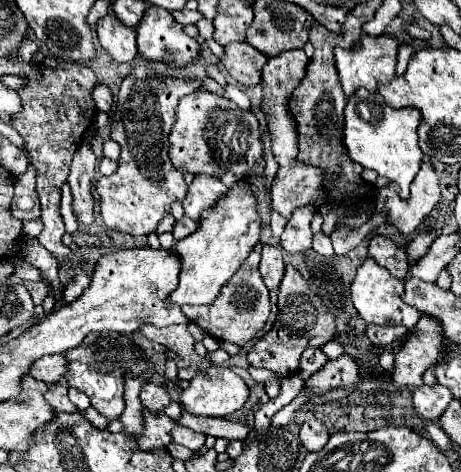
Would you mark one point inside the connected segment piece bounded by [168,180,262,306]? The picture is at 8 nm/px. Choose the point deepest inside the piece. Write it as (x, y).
(226, 233)

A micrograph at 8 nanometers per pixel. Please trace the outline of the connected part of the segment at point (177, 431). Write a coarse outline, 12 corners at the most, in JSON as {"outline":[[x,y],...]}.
{"outline":[[184,426],[172,428],[174,442],[192,452],[204,446],[204,434]]}

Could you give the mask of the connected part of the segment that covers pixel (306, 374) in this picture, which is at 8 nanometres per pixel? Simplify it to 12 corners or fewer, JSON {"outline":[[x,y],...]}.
{"outline":[[320,348],[302,354],[296,376],[308,380],[326,362]]}

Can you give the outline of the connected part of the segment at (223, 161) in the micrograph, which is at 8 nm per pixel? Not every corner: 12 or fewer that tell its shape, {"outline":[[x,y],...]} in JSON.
{"outline":[[204,88],[168,136],[180,172],[254,174],[258,120]]}

